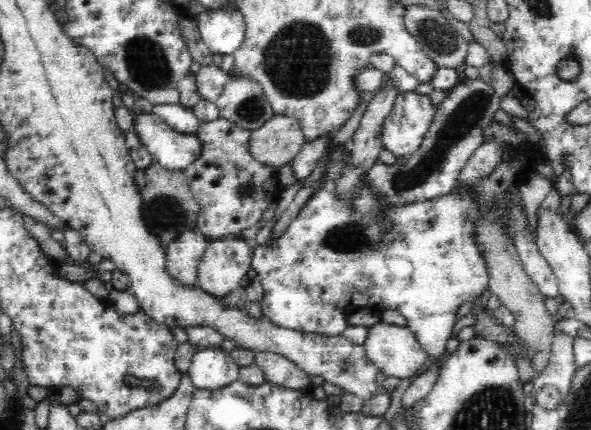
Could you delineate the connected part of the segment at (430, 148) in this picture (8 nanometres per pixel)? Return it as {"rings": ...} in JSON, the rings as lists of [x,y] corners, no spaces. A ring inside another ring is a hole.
{"rings":[[[467,78],[447,91],[447,97],[435,106],[434,118],[421,144],[405,160],[396,165],[377,161],[367,173],[367,184],[395,206],[436,199],[452,193],[461,169],[471,154],[483,143],[484,129],[499,111],[501,97],[479,78]]]}

